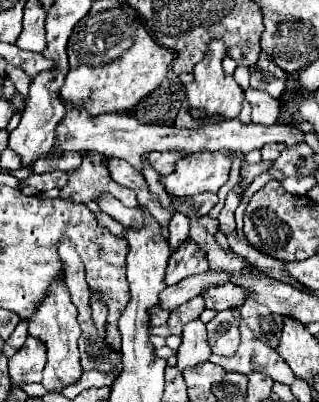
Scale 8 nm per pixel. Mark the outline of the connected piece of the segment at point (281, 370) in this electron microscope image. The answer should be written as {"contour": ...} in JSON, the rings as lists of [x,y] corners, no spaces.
{"contour":[[[241,320],[241,344],[231,358],[223,356],[211,356],[211,362],[223,366],[225,370],[235,370],[241,374],[251,374],[251,372],[261,372],[275,382],[291,386],[295,380],[293,370],[287,366],[287,362],[277,354],[275,348],[267,346],[261,342]]]}

